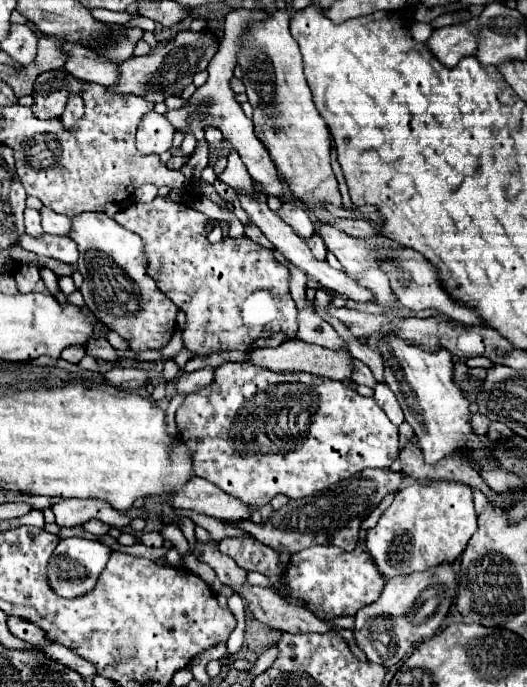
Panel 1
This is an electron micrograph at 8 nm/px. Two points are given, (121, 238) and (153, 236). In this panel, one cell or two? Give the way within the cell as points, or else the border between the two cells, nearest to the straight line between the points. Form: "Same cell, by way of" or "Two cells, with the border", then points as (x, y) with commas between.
Two cells, with the border (114, 218), (119, 225), (125, 226), (125, 229), (133, 231), (133, 233), (142, 237), (142, 240), (145, 242), (145, 251), (149, 264)

